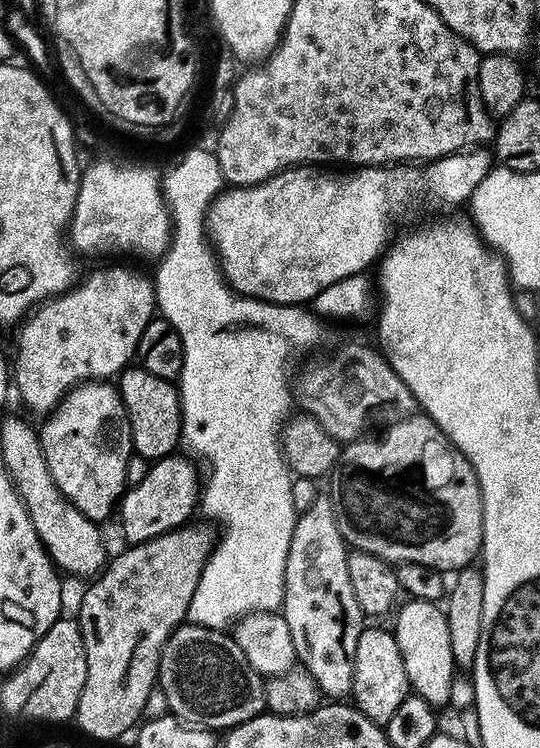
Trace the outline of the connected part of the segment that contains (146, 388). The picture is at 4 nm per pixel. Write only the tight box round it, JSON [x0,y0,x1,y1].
[118,366,182,462]

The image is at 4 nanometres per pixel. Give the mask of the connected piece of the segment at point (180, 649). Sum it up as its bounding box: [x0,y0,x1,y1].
[158,622,265,728]

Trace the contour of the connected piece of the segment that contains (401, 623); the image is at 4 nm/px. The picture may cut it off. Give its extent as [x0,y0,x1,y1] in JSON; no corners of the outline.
[393,598,456,710]

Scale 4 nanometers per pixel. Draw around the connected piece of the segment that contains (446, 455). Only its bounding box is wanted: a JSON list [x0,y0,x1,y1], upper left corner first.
[330,414,484,574]

